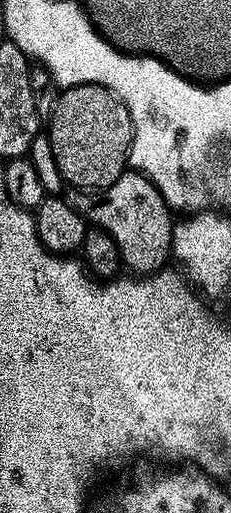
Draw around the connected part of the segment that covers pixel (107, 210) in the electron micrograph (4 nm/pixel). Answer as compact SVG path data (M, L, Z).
M127 170L105 190L74 190L68 199L95 229L108 233L118 247L121 263L131 273L153 274L167 267L174 247L175 217L160 190L143 172Z

